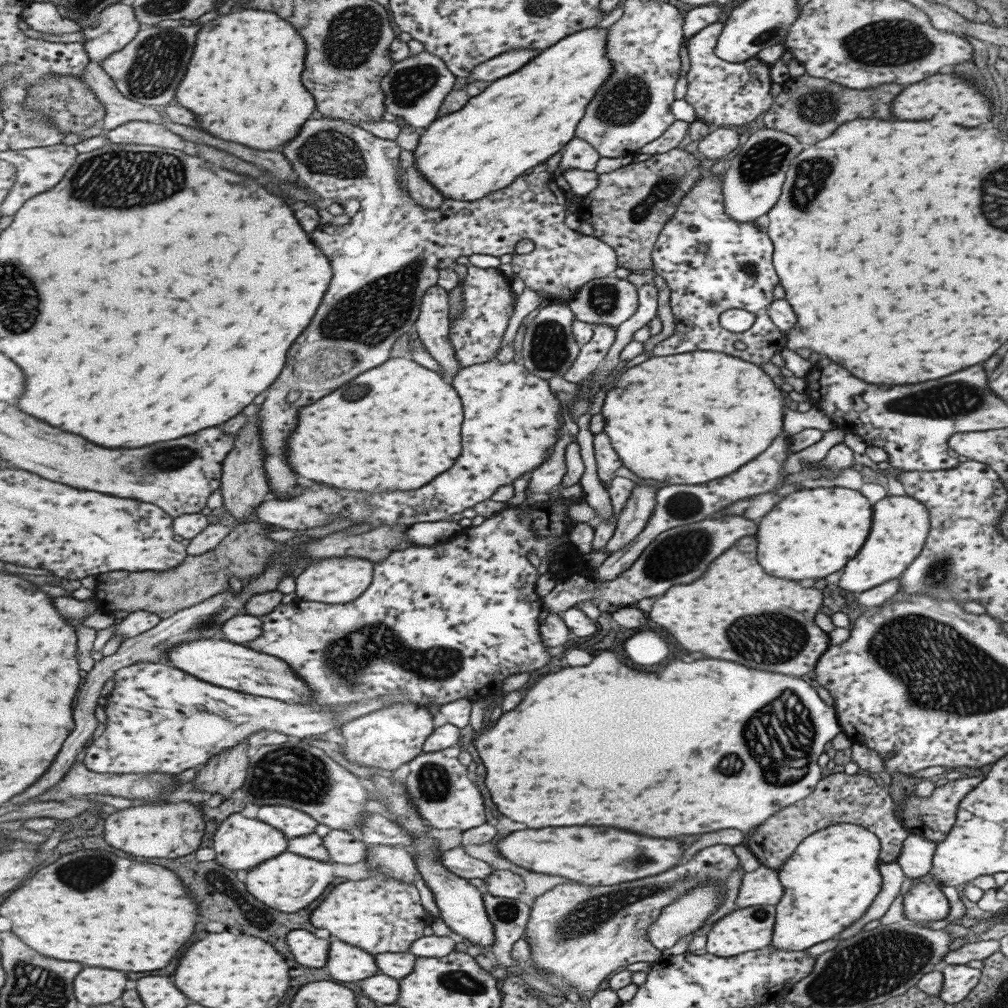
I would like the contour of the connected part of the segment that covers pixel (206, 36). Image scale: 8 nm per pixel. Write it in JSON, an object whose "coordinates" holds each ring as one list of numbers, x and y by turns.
{"coordinates":[[235,7,230,13,226,15,221,15,216,19,212,19,206,22,198,32,199,38,197,38,197,50,195,50,195,56,192,56,193,62,190,62,189,70,187,76,184,76,185,82,181,81,179,85,176,100,177,103,182,104,185,108,197,112,201,118,201,126,223,138,223,140,233,140,233,142,239,142,239,144,247,144,251,148,257,148,257,150,275,150,279,146,285,146,289,141,300,133,301,127,306,124,306,122,316,117,317,105,316,98,303,86,301,82,301,74,305,72,305,58,307,58,307,42,305,38,299,34,300,30,297,30,296,26,293,26,292,22,289,22,286,18,283,18,280,14,275,11,266,11,259,9,241,9]]}

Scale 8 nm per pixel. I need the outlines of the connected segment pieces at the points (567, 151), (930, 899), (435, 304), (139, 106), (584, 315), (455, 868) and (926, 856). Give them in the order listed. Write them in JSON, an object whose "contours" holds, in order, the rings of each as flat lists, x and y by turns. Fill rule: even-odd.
{"contours":[[[575,137,562,151,562,159,553,174,556,177,557,184,561,186,563,190,568,192,568,202,573,203,579,201,577,195,570,189,570,186,565,179,562,178,564,170,568,168,576,168,577,170,593,171,595,168,595,162,600,155,597,151,582,138]],[[924,882,905,884,902,905,909,924,943,920,950,908,940,887]],[[435,285,428,290,414,330,425,350,443,368,443,378,453,379,459,374,462,364,457,360,456,350,450,337,452,323,449,319,451,306,448,294,443,286]],[[90,60,84,72,84,80,106,106,106,118,102,122,105,130,110,131,133,121,163,122,158,107,127,98,98,62]],[[613,276,593,279,581,288,568,306,577,319,591,323,593,327,596,324,606,324,616,329,635,313,637,308,636,286]],[[463,846,442,852,442,863,455,874,469,880,480,878,485,881,494,873,491,864,469,856]],[[907,835,901,845,896,862,906,881,923,876,929,872,935,842,929,842,921,836]]]}

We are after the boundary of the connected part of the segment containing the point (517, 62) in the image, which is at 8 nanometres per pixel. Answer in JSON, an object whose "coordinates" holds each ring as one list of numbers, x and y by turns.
{"coordinates":[[520,48,519,50,511,50,484,62,482,65,476,66,475,70,467,78,467,83,471,84,474,80,487,80,487,82,495,82,499,78,509,76,517,72,525,66,533,57,536,57,541,51,536,48]]}

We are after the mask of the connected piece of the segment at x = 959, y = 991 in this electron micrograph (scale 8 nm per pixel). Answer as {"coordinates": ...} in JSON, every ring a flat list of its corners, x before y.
{"coordinates":[[947,964,942,970,942,985,936,996,945,1004,963,1000,977,984,980,970,965,964]]}

